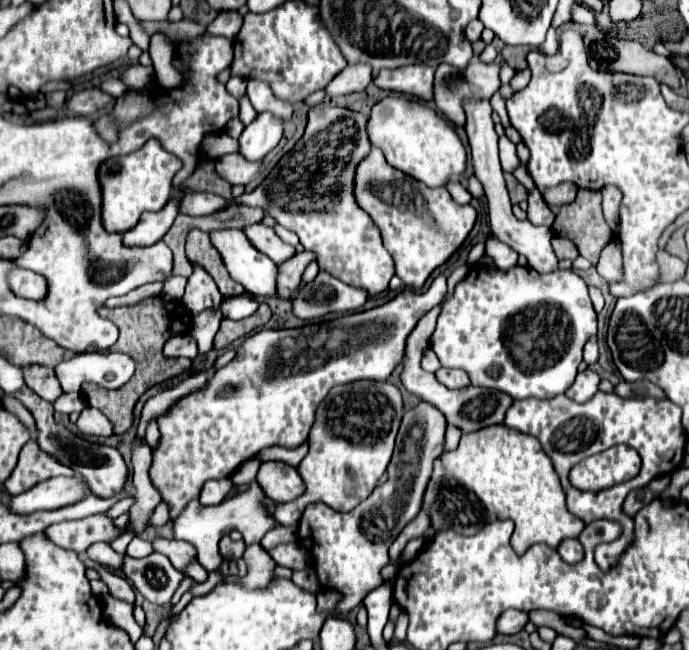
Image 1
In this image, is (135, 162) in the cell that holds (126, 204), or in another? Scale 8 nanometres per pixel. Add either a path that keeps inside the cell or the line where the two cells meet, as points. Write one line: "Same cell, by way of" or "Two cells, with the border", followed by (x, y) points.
Same cell, by way of (126, 182)

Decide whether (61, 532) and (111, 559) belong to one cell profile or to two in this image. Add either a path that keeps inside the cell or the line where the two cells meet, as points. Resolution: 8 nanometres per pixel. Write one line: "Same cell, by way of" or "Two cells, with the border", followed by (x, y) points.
Two cells, with the border (84, 556), (85, 552), (88, 550), (88, 547), (91, 547), (94, 543), (109, 542)

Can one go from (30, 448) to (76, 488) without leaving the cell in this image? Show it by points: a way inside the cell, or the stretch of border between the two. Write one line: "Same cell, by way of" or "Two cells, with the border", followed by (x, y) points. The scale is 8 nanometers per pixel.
Two cells, with the border (11, 496), (24, 493), (24, 491), (28, 491), (34, 485), (46, 481), (46, 479), (52, 479), (52, 477), (75, 476)

